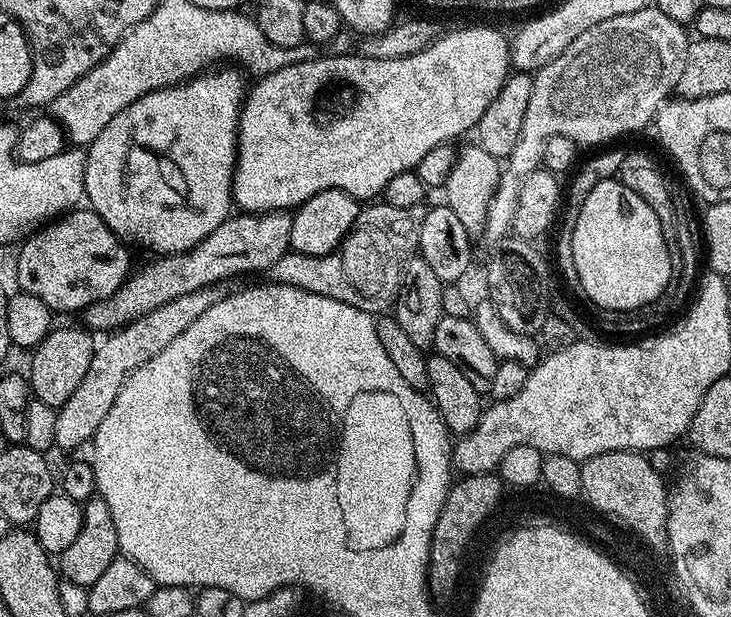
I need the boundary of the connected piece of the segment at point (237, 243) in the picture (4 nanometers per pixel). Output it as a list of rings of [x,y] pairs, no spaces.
[[[287,211],[229,215],[222,226],[198,242],[198,246],[153,259],[156,260],[153,264],[146,265],[141,272],[135,271],[113,296],[85,308],[83,327],[96,334],[111,334],[132,320],[150,314],[150,310],[158,310],[158,306],[182,298],[182,294],[194,294],[194,290],[223,285],[223,280],[232,280],[246,272],[267,273],[268,268],[290,250],[291,225],[292,218]]]

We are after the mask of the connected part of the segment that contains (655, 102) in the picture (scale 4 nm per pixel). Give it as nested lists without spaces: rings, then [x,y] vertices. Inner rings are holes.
[[[654,6],[634,10],[634,14],[618,14],[590,26],[586,34],[578,34],[554,62],[532,76],[534,91],[526,106],[522,134],[518,134],[514,150],[506,157],[494,198],[490,198],[483,239],[495,242],[512,232],[522,182],[543,165],[544,141],[551,136],[565,136],[578,146],[604,146],[615,136],[636,132],[655,121],[657,110],[673,95],[688,61],[688,31]]]

